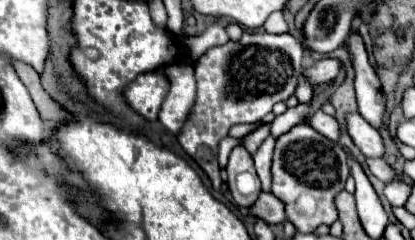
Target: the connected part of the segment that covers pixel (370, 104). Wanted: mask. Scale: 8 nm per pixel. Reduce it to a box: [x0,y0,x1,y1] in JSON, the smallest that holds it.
[347,32,385,128]

